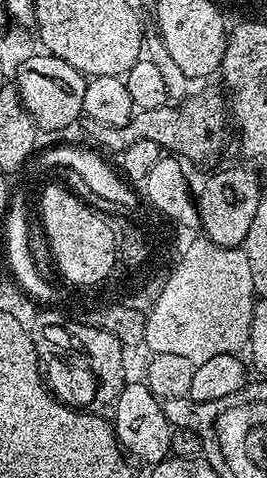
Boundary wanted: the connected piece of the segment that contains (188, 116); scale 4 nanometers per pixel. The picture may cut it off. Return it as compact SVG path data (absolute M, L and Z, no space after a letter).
M203 95L200 99L191 97L178 106L168 105L157 109L136 110L131 120L120 127L106 127L100 123L88 122L87 131L101 146L108 147L115 153L121 153L129 145L133 145L133 141L144 139L157 141L157 145L164 152L175 157L182 157L188 164L189 162L207 163L210 159L217 158L227 143L229 119L225 114L224 96L220 95Z

